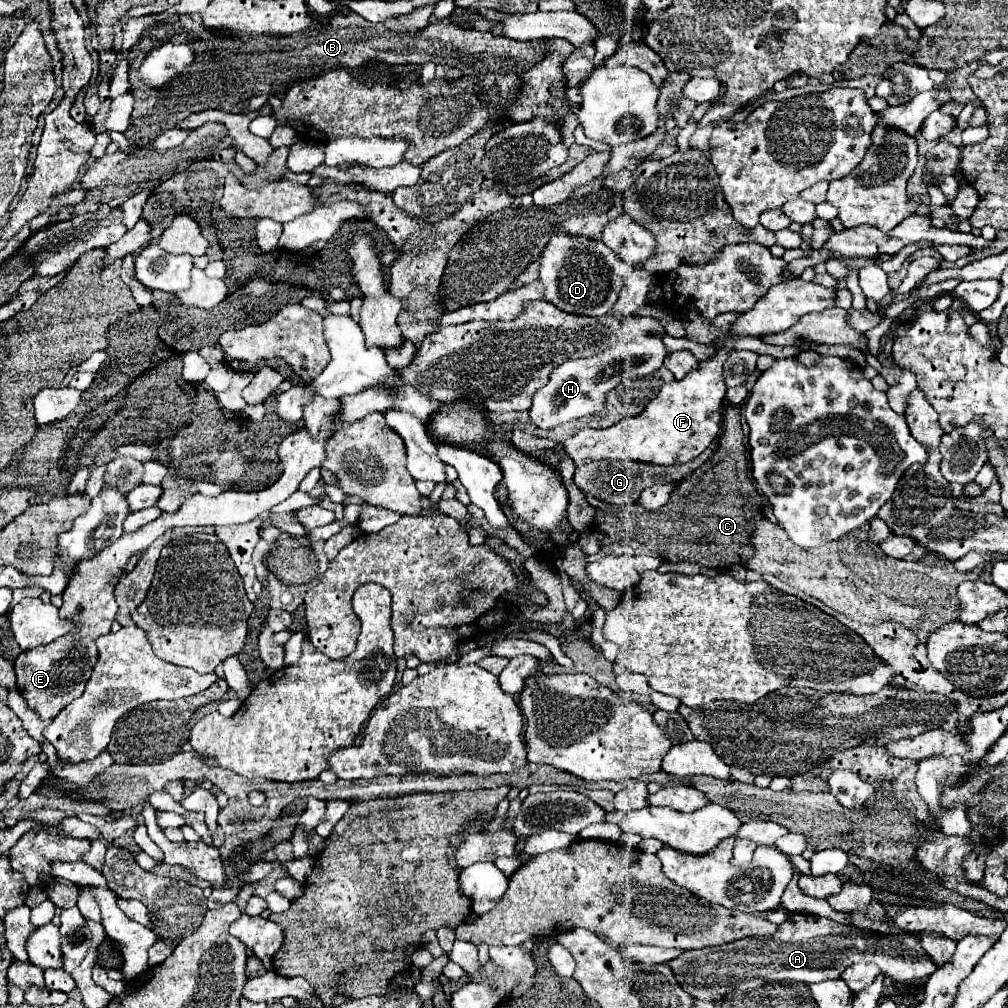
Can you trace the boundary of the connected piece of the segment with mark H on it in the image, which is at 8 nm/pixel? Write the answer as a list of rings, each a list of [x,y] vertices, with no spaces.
[[[635,316],[627,318],[621,322],[621,338],[611,350],[595,354],[591,358],[567,360],[561,366],[557,366],[551,372],[549,382],[533,394],[533,406],[529,410],[531,422],[541,430],[549,432],[567,420],[597,414],[605,408],[607,392],[613,390],[621,380],[647,376],[659,370],[663,366],[667,350],[665,344],[661,342],[661,336],[653,334],[653,330],[657,332],[663,330],[663,326],[653,318],[635,318]]]

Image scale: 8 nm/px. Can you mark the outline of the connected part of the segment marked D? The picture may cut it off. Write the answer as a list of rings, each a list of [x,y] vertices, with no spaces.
[[[557,234],[549,240],[539,264],[539,278],[545,286],[543,300],[577,316],[605,316],[617,302],[617,296],[623,288],[623,278],[631,270],[601,240],[567,234]]]

